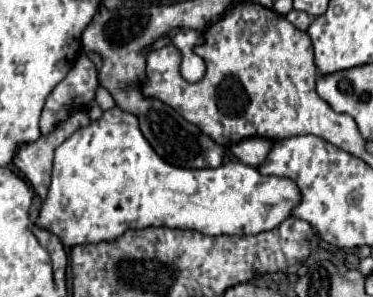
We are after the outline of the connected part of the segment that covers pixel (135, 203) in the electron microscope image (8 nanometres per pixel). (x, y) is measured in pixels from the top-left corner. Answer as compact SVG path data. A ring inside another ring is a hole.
M113 107L55 149L51 187L35 223L59 235L67 247L113 241L127 229L145 227L193 229L203 235L257 235L275 229L297 203L299 189L291 179L265 177L241 161L215 169L185 169L159 159L143 137L137 117Z

